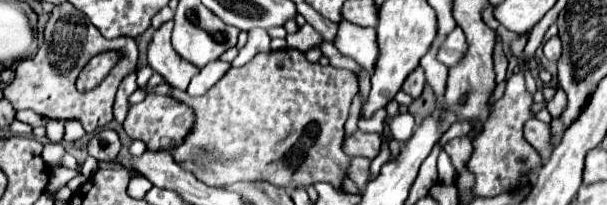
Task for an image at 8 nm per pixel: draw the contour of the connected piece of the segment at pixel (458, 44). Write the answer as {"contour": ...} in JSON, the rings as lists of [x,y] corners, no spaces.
{"contour":[[[455,27],[447,37],[445,41],[441,43],[439,51],[437,51],[437,59],[443,63],[443,65],[455,65],[461,57],[463,57],[463,51],[467,49],[467,43],[463,39],[463,31],[459,31],[459,27]]]}

